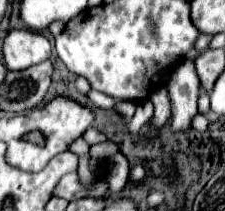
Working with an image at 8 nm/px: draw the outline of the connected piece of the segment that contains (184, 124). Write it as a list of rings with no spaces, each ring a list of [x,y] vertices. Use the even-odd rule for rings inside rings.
[[[183,59],[179,67],[171,73],[167,81],[167,91],[171,99],[171,121],[169,127],[173,133],[189,131],[191,119],[197,115],[197,97],[199,97],[199,77],[193,65],[193,59]]]

